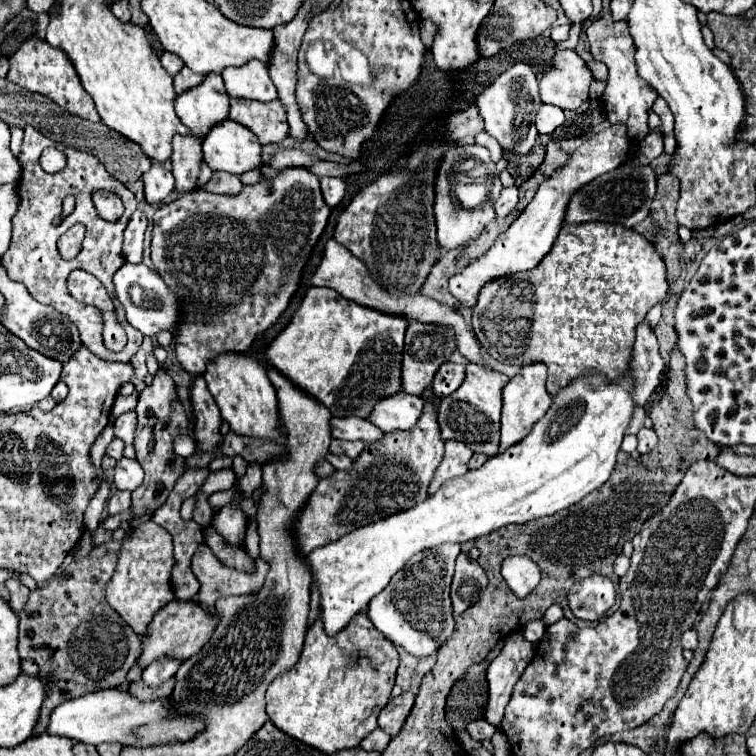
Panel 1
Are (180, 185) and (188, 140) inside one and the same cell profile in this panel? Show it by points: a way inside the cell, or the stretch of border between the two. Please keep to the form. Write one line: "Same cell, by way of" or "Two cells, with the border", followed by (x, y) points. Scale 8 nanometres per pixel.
Same cell, by way of (188, 163)

